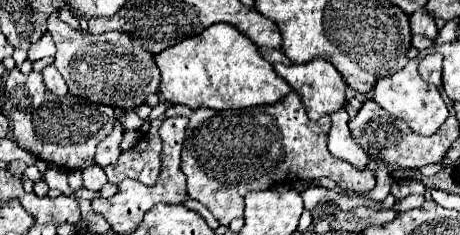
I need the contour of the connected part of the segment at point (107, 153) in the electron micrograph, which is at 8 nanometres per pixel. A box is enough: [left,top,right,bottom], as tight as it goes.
[94,110,126,166]

